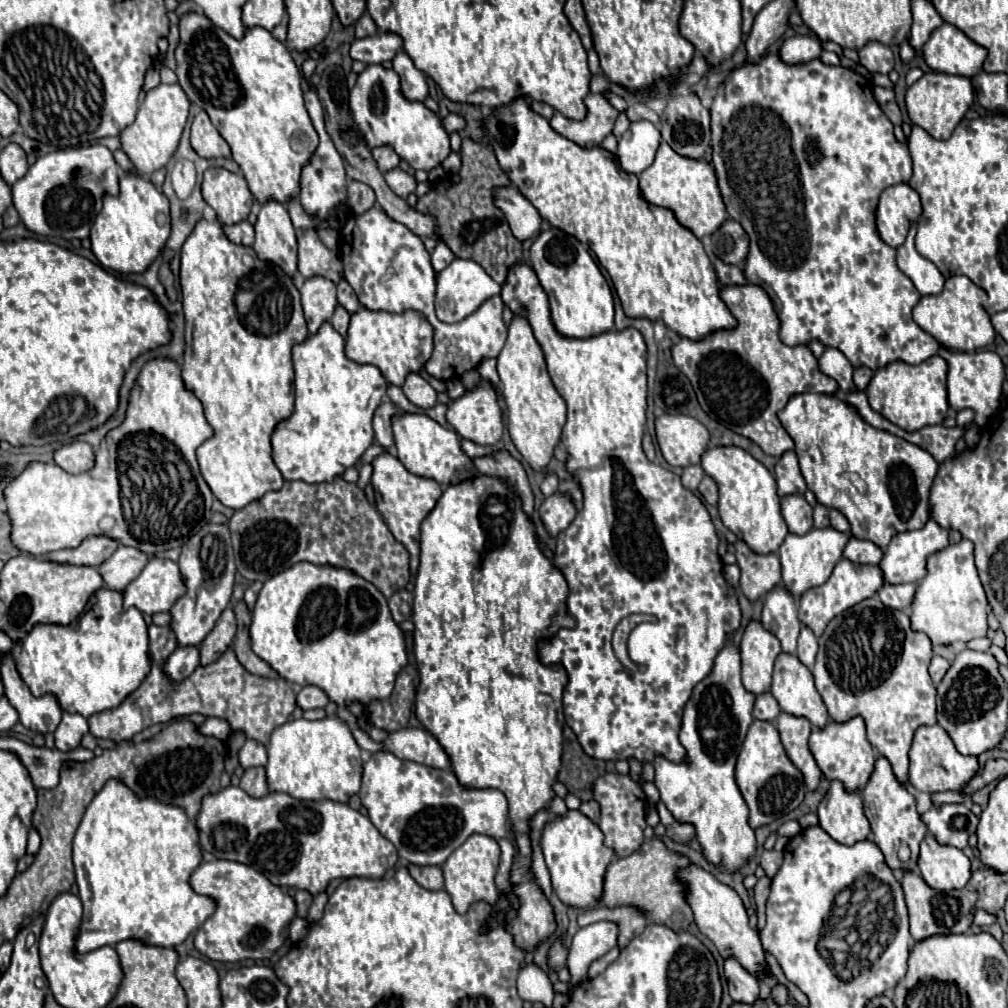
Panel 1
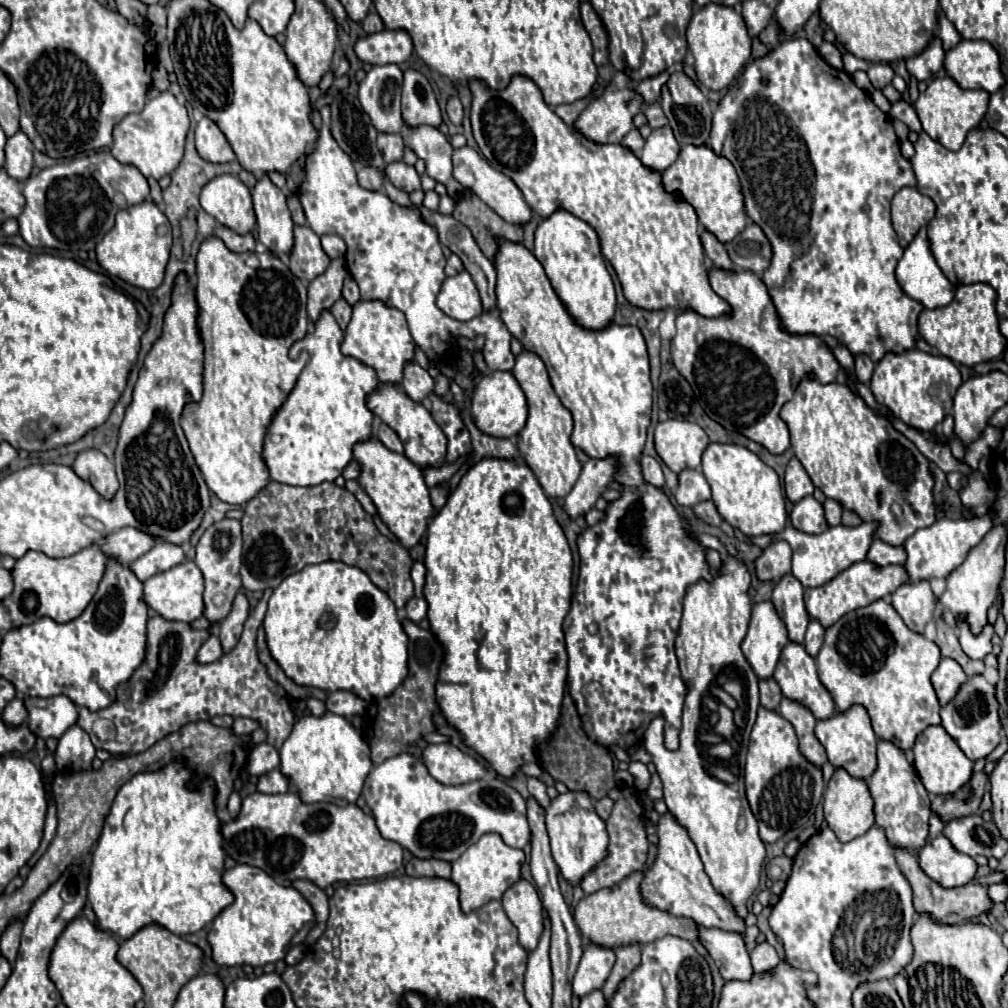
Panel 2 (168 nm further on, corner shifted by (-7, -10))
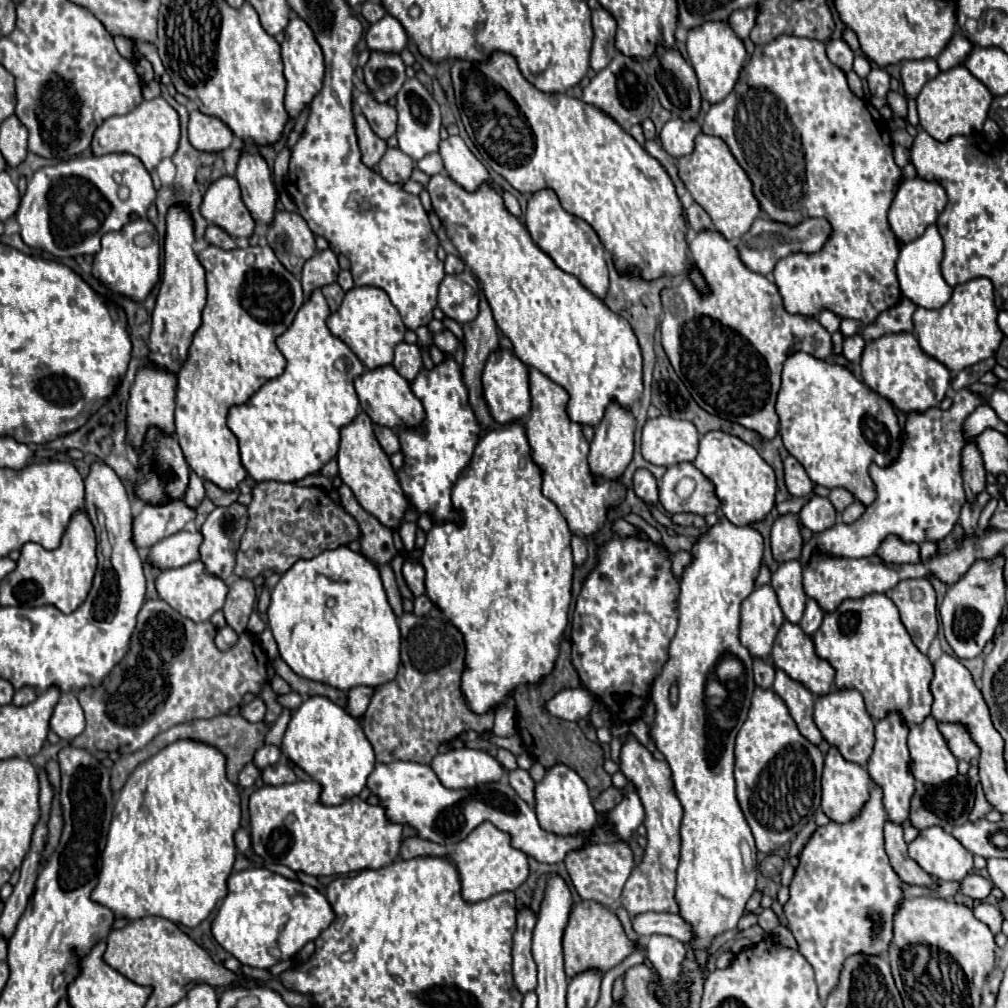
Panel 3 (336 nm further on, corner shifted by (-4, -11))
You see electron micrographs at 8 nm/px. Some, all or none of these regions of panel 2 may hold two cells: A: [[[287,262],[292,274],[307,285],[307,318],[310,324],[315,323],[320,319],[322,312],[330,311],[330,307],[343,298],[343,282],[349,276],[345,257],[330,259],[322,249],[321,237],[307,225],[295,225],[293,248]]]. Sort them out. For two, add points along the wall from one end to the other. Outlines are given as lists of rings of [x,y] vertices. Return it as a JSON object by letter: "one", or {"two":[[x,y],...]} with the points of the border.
{"A":{"two":[[331,259],[326,269],[306,284]]}}

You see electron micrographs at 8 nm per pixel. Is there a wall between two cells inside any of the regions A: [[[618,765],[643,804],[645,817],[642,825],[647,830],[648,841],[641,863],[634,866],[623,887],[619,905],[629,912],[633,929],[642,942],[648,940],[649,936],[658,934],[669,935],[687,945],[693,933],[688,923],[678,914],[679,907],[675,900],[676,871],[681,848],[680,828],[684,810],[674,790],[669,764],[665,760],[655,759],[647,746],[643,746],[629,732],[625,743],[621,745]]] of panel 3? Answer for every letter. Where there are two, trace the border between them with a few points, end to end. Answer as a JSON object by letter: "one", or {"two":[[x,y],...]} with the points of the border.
{"A":{"two":[[677,914],[649,910],[631,916]]}}

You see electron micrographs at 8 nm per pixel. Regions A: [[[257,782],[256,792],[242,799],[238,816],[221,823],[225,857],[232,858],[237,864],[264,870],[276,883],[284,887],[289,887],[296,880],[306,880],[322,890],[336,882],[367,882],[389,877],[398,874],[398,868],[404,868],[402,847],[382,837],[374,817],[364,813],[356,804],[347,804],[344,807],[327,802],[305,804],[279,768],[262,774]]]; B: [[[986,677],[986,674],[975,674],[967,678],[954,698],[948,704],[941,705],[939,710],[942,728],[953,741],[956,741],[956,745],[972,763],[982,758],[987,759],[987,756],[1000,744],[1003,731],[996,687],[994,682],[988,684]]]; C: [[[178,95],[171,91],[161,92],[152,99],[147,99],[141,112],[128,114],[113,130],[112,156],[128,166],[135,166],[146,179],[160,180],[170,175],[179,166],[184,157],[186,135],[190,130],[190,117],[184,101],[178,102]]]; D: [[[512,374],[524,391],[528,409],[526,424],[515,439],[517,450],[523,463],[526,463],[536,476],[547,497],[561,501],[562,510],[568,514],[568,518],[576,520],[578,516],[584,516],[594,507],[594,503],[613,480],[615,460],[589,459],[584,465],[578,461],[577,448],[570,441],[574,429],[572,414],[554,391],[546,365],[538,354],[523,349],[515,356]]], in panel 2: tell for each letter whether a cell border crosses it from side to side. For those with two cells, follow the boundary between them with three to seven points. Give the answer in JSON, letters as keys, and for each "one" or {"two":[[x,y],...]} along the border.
{"A":{"two":[[291,787],[284,793],[262,793],[256,791]]},"B":"one","C":"one","D":{"two":[[581,465],[577,480],[560,500]]}}

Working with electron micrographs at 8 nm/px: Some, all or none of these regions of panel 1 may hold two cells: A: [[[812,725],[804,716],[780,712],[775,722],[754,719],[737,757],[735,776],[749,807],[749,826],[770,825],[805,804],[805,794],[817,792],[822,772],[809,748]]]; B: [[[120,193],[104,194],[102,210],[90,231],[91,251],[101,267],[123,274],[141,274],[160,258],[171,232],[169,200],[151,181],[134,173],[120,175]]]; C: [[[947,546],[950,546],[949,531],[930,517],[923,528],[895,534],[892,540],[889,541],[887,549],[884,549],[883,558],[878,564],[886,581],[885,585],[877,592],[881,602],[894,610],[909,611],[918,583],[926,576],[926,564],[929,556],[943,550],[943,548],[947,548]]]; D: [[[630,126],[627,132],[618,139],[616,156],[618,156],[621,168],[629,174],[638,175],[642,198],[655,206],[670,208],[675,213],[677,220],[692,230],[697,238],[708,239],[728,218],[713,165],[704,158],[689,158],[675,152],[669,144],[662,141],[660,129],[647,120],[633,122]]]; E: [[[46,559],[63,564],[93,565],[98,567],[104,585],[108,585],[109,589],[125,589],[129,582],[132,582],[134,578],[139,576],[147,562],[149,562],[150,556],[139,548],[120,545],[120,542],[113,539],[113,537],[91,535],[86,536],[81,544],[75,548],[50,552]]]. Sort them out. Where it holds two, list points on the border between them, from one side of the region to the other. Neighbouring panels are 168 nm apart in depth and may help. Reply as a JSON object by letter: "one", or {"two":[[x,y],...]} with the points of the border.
{"A":{"two":[[775,722],[774,724],[785,753],[802,774],[805,787],[809,792]]},"B":"one","C":{"two":[[886,583],[902,583],[917,583]]},"D":{"two":[[661,140],[652,162],[637,174]]},"E":{"two":[[120,545],[109,556],[97,566]]}}

